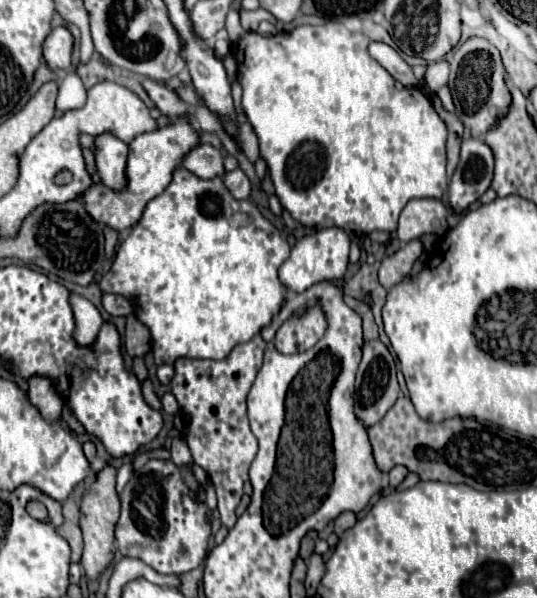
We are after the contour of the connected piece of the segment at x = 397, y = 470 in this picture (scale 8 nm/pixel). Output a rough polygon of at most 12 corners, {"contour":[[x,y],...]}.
{"contour":[[394,466],[388,472],[390,486],[396,486],[406,478],[404,466]]}

